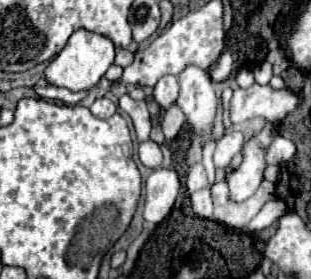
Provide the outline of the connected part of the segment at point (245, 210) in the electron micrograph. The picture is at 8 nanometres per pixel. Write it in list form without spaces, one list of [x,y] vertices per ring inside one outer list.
[[[230,172],[226,174],[226,178],[224,180],[220,180],[220,182],[216,182],[214,186],[212,186],[212,200],[214,200],[214,220],[218,222],[218,224],[222,224],[222,226],[226,226],[226,228],[230,228],[230,230],[244,230],[246,226],[248,226],[248,222],[258,214],[258,210],[274,196],[274,188],[270,188],[270,182],[264,182],[264,186],[254,194],[254,196],[250,196],[246,202],[232,202],[230,198],[228,198],[228,176],[230,176]]]

